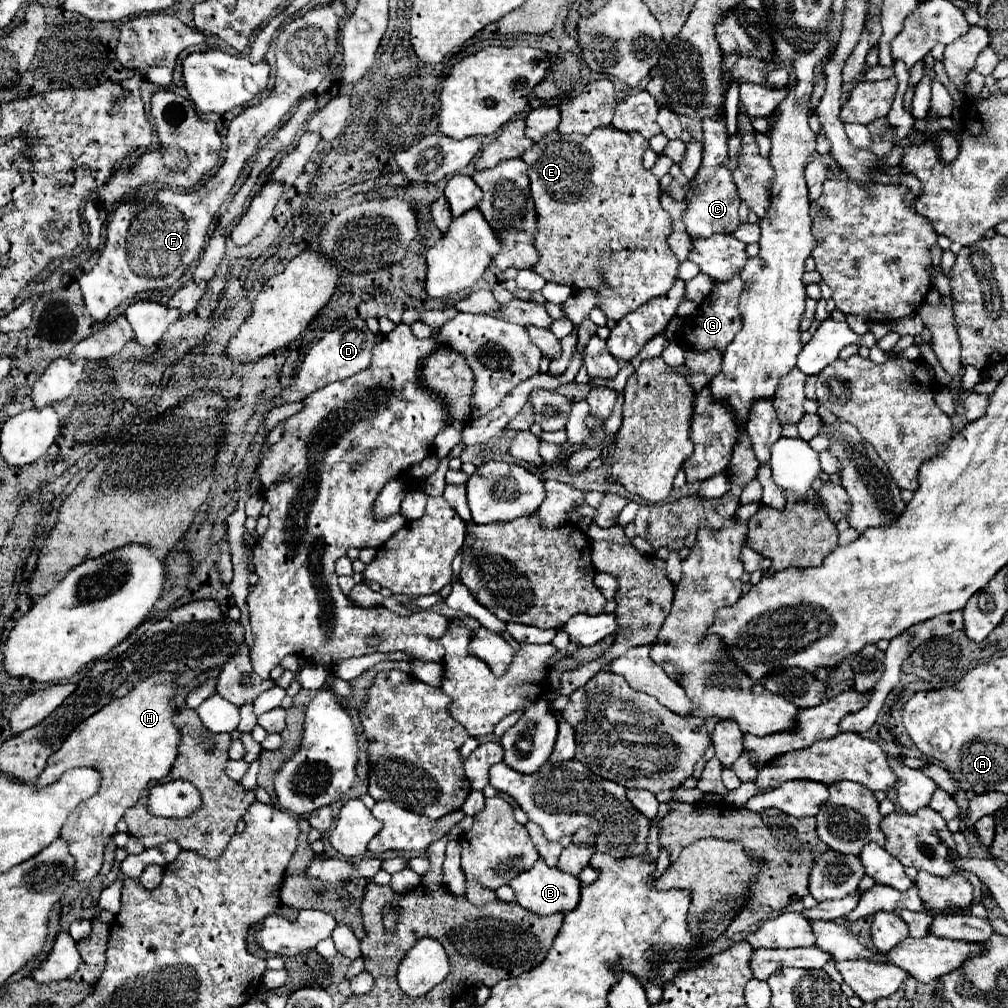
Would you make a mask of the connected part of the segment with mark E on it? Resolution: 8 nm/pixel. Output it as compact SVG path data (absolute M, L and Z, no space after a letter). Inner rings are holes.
M602 126L588 136L552 132L522 156L528 166L538 218L536 250L540 252L540 260L534 270L548 282L566 284L572 290L596 288L600 292L600 308L612 320L620 320L650 298L666 294L678 272L678 260L666 242L672 234L672 218L658 200L660 180L642 166L646 148L648 140L642 134Z

